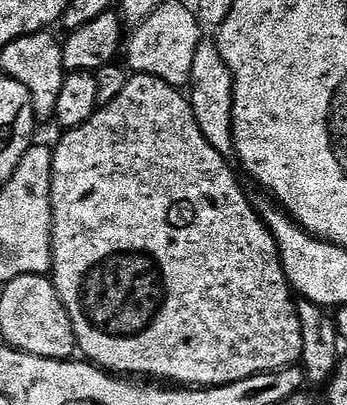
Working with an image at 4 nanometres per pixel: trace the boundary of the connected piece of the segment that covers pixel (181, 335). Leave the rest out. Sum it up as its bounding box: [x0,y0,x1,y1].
[49,73,303,387]

